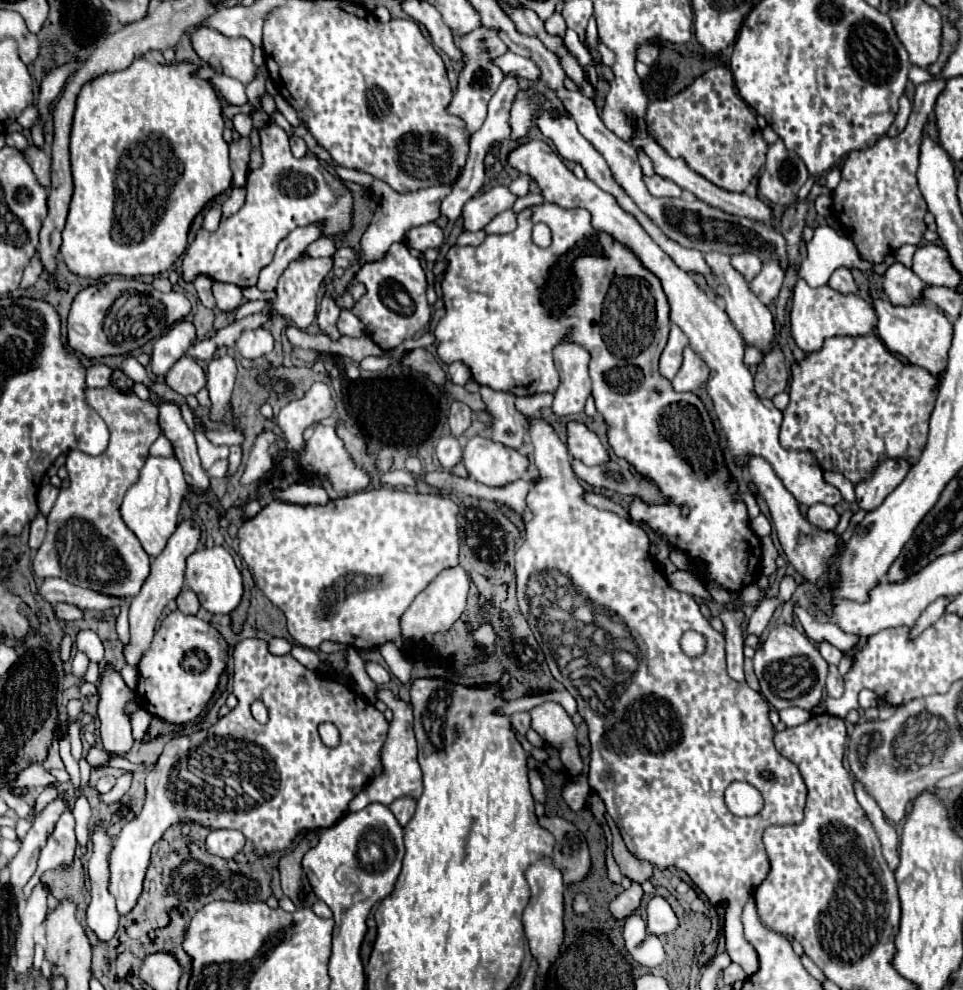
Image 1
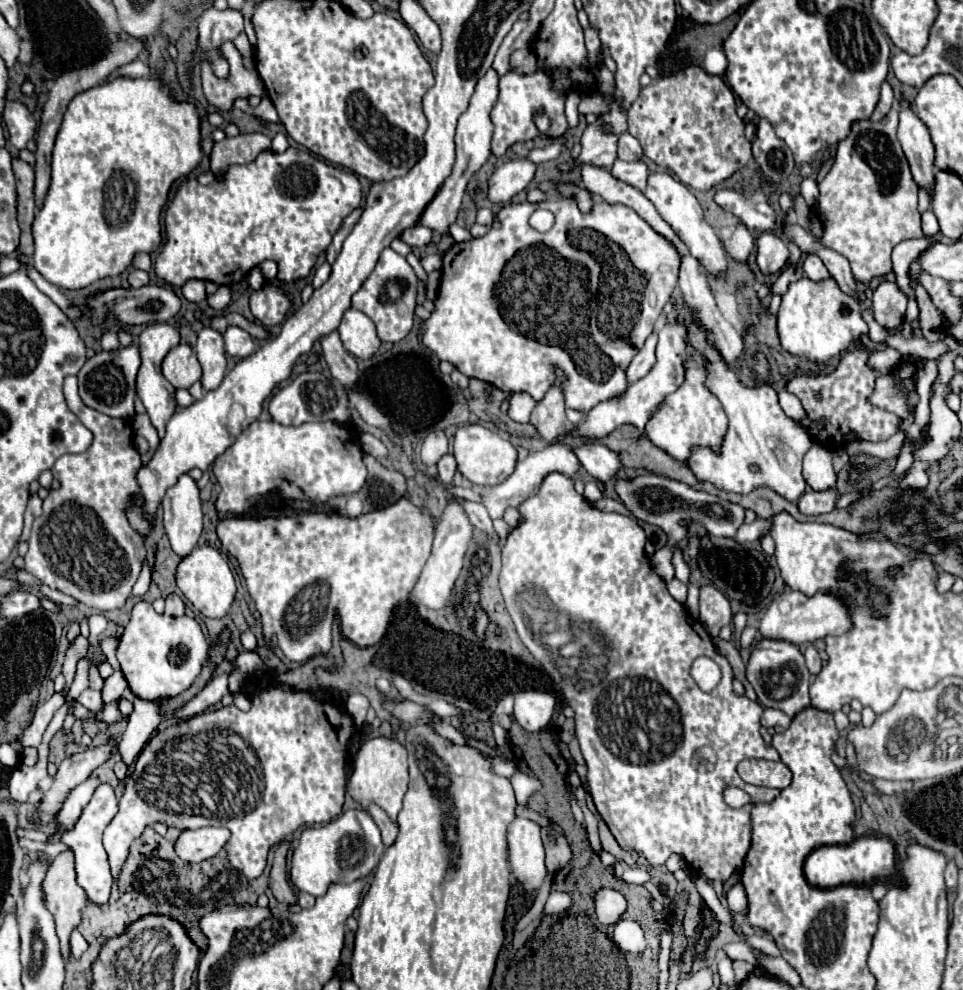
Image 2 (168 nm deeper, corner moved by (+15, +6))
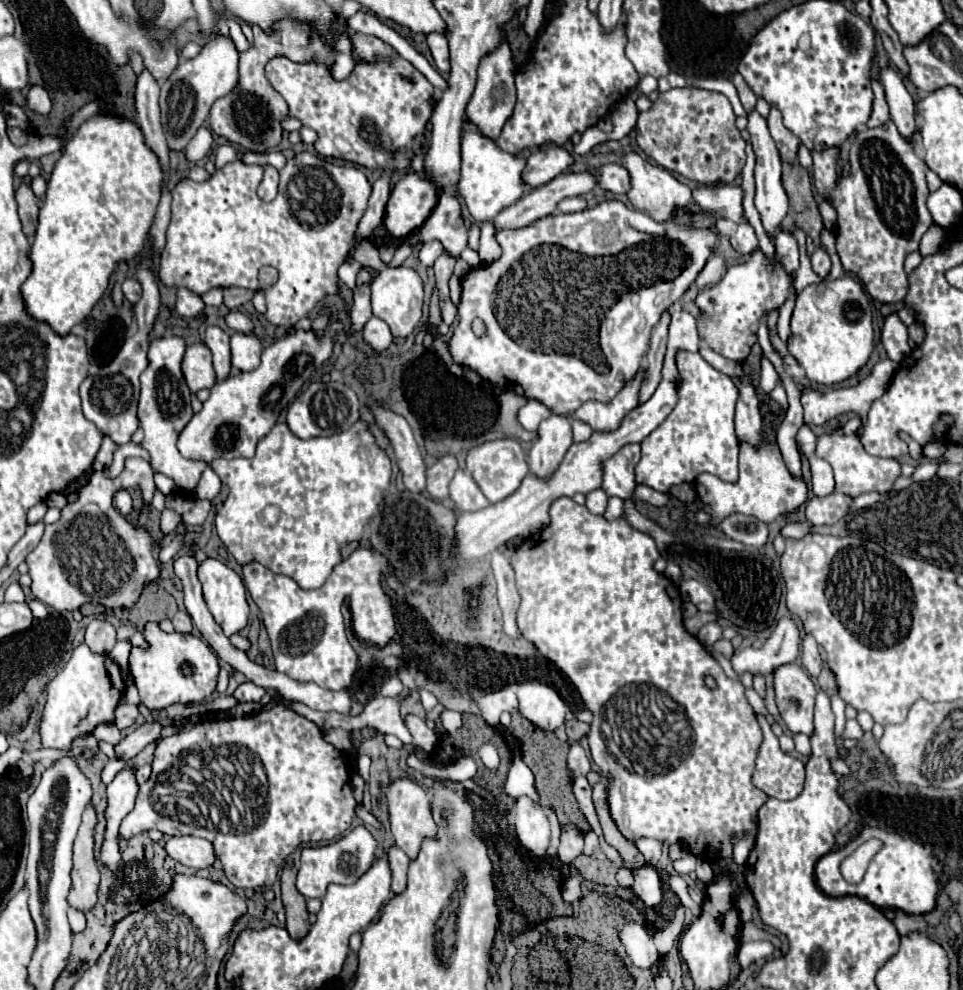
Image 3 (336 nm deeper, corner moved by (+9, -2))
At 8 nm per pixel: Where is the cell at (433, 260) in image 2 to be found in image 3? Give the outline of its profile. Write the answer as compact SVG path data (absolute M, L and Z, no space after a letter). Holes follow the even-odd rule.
M451 299L441 301L440 309L442 312L443 321L448 325L452 325L457 315L457 307L452 303Z

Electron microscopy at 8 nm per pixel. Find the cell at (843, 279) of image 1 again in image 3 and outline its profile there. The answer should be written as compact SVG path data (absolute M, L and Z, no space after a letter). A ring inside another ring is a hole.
M818 248L818 250L810 256L810 262L812 262L812 270L814 270L820 278L826 278L826 276L828 276L828 272L830 272L830 258L828 258L828 254L826 254L822 248Z

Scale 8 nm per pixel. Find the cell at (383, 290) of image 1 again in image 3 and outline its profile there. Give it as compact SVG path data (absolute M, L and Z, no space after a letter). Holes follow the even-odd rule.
M362 244L354 258L362 264L370 264L372 268L378 270L378 276L374 278L374 282L370 284L370 290L372 290L372 314L380 320L384 320L390 330L392 330L392 336L394 338L408 338L414 334L414 328L418 326L420 318L422 318L422 300L424 300L424 290L422 290L422 280L420 276L412 270L412 268L406 268L406 266L388 266L384 264L380 258L378 258L378 252L376 248L368 246L368 244Z

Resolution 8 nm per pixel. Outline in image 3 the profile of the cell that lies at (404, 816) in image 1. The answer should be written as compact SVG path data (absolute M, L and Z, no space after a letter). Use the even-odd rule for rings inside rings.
M396 844L386 850L386 856L388 856L388 860L390 860L392 890L394 890L394 892L402 892L404 886L406 886L406 870L408 870L410 858L408 858L406 852L402 852Z

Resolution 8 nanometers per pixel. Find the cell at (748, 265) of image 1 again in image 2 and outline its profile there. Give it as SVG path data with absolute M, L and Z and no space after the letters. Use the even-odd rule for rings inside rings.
M738 224L736 230L732 232L732 236L728 240L724 240L724 248L726 252L736 258L736 260L746 260L750 256L750 252L754 250L754 238L752 238L752 232L744 226L744 224Z

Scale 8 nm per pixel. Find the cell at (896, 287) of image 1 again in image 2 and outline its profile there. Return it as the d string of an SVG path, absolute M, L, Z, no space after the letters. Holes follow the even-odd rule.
M884 280L872 296L872 310L874 310L874 320L884 328L884 330L896 330L904 322L906 314L906 296L898 290L894 282Z

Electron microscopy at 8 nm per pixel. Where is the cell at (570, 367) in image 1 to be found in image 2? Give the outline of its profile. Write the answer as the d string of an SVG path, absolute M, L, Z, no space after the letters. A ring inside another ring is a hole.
M556 370L556 374L558 374L556 384L536 404L530 416L530 424L536 428L538 436L548 444L552 444L568 428L568 420L564 414L564 396L562 396L564 376L560 370Z

